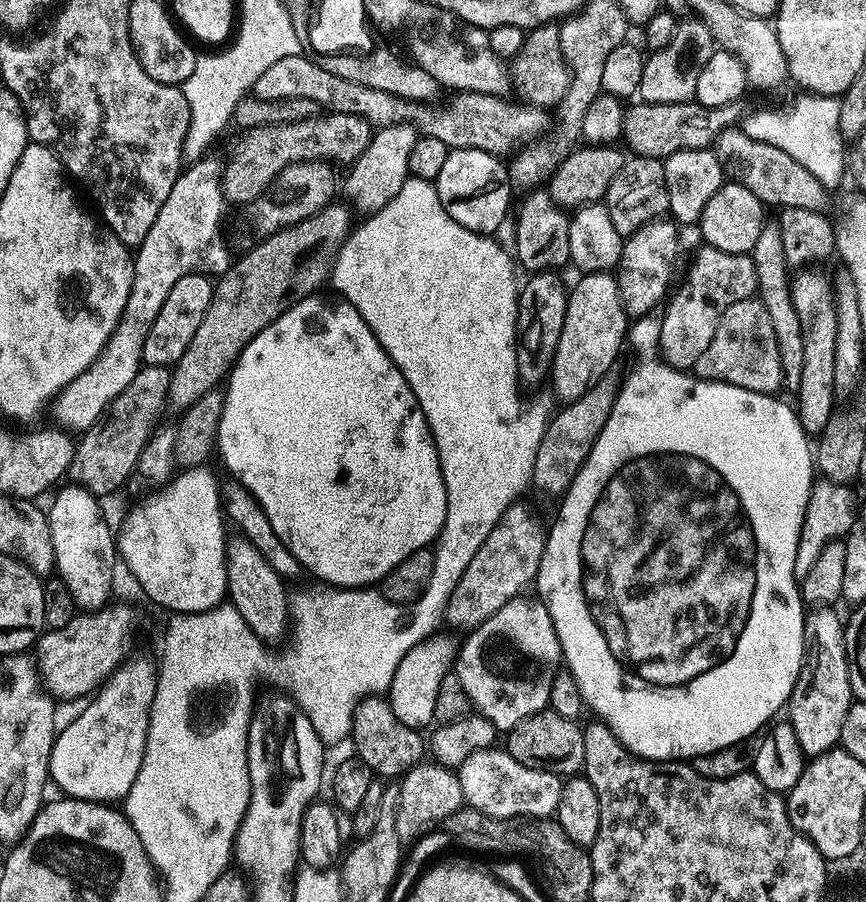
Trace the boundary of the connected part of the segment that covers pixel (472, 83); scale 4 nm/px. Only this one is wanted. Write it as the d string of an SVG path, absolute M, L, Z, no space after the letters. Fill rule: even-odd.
M444 14L437 17L432 33L416 44L415 63L436 76L441 89L453 88L453 93L456 94L486 92L491 96L507 97L508 91L512 92L514 88L510 68L505 61L498 58L498 54L494 54L494 50L490 50L488 32L482 28L465 26L460 22L453 23L453 28L448 29L449 17ZM439 48L440 53L436 53Z

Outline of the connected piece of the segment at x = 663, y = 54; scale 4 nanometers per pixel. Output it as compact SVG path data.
M699 18L681 19L676 33L662 46L662 50L651 53L644 61L639 95L650 104L686 104L695 97L698 77L717 51L716 39Z

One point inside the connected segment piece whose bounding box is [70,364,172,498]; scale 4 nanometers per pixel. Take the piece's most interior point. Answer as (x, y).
(108, 453)

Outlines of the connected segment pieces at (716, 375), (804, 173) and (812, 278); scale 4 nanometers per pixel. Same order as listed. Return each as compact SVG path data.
M759 298L734 302L734 306L727 308L714 330L710 346L706 346L702 358L698 358L694 372L702 380L717 380L751 392L776 394L781 391L784 379L778 338L774 322L770 322L770 314Z
M731 128L722 133L716 140L714 151L725 177L731 183L746 186L746 190L750 190L750 194L754 194L754 198L758 198L766 206L776 204L777 209L801 208L802 210L814 210L815 212L824 212L827 209L828 196L830 196L829 189L824 188L822 182L818 182L818 178L814 178L814 174L810 174L810 170L806 170L806 166L794 162L794 158L790 158L790 154L786 154L786 150L778 150L778 146L758 142L747 136L744 131Z
M812 266L791 277L790 289L794 310L798 310L798 322L802 325L802 386L798 393L800 425L809 434L820 434L834 420L832 407L838 404L834 394L834 344L838 342L838 318L836 317L837 293L832 284Z

